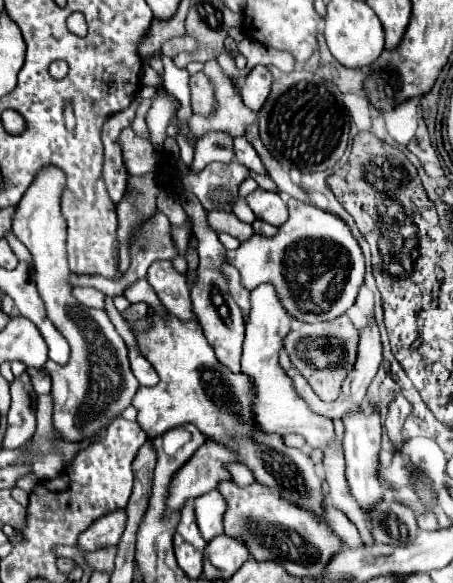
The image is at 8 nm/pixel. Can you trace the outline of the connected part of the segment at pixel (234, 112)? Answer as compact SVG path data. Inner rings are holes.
M208 60L204 64L206 76L214 80L214 94L218 96L218 112L206 120L204 116L192 116L190 118L190 130L194 132L194 138L202 138L206 132L226 132L228 136L244 136L246 128L258 120L256 112L244 106L240 98L240 90L228 78L220 64L216 60Z

